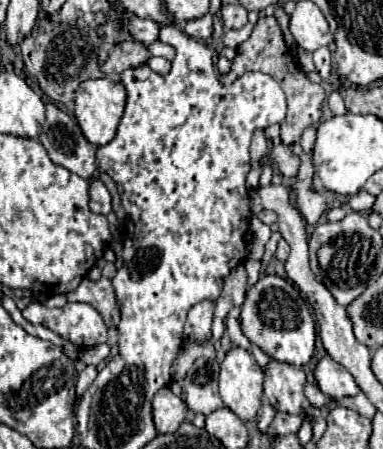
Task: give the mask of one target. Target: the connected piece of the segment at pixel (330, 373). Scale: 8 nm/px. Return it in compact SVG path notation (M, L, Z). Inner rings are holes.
M329 355L317 363L315 379L319 383L319 389L331 399L355 397L361 391L355 383L353 375L343 365L335 363Z

